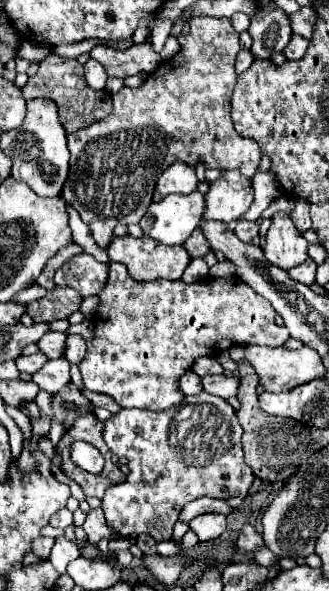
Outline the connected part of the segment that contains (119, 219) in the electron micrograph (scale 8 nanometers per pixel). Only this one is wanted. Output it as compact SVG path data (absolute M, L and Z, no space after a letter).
M225 17L192 18L189 26L189 34L177 36L181 50L169 60L169 66L162 67L162 72L151 72L145 84L141 82L141 86L137 88L119 90L113 96L113 114L67 136L71 160L61 198L79 212L81 220L89 226L93 240L103 250L107 250L109 242L113 240L113 228L117 224L131 224L143 218L145 210L151 204L157 178L169 164L185 162L191 168L203 164L205 168L241 170L245 178L251 180L259 166L261 150L257 142L239 136L229 116L229 102L237 82L235 56L241 50L239 34L233 30L231 20Z

